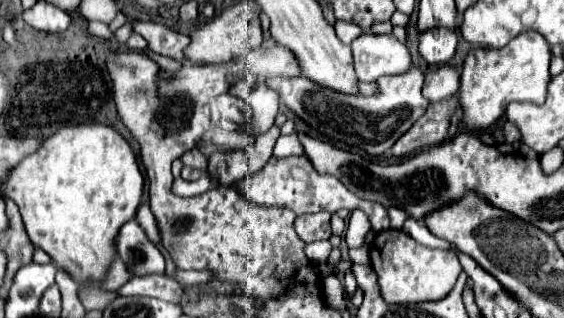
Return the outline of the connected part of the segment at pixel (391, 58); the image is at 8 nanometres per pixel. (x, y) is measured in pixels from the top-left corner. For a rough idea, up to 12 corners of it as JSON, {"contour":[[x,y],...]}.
{"contour":[[361,34],[351,48],[359,82],[411,68],[393,34]]}

